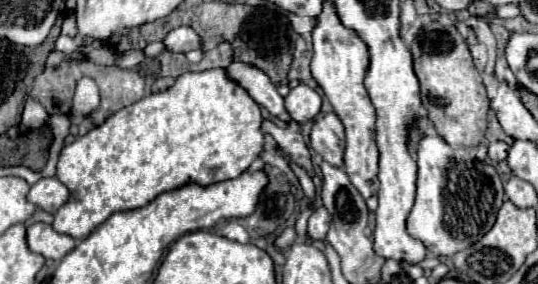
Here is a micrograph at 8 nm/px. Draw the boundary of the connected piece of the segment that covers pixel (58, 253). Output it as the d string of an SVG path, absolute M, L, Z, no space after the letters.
M37 222L27 228L27 246L31 248L31 252L41 254L43 258L59 260L65 254L69 254L75 248L75 244L77 242L71 236L55 232L49 224Z

